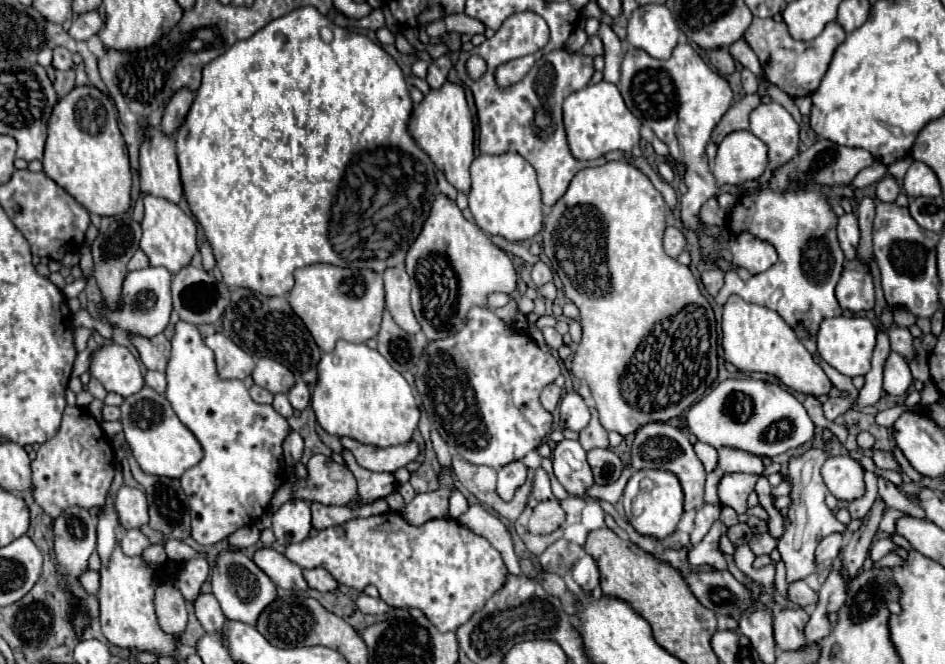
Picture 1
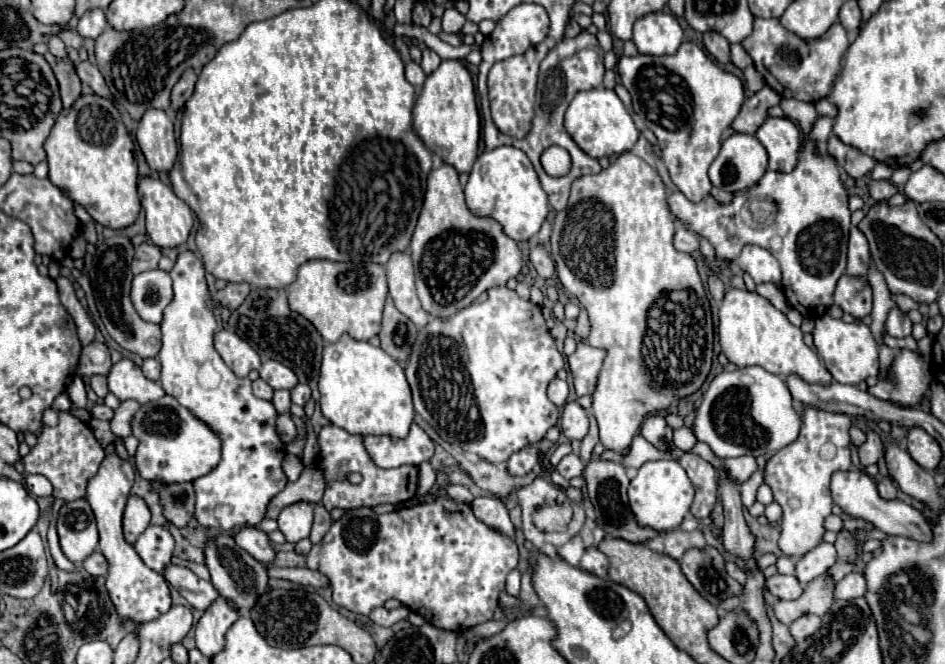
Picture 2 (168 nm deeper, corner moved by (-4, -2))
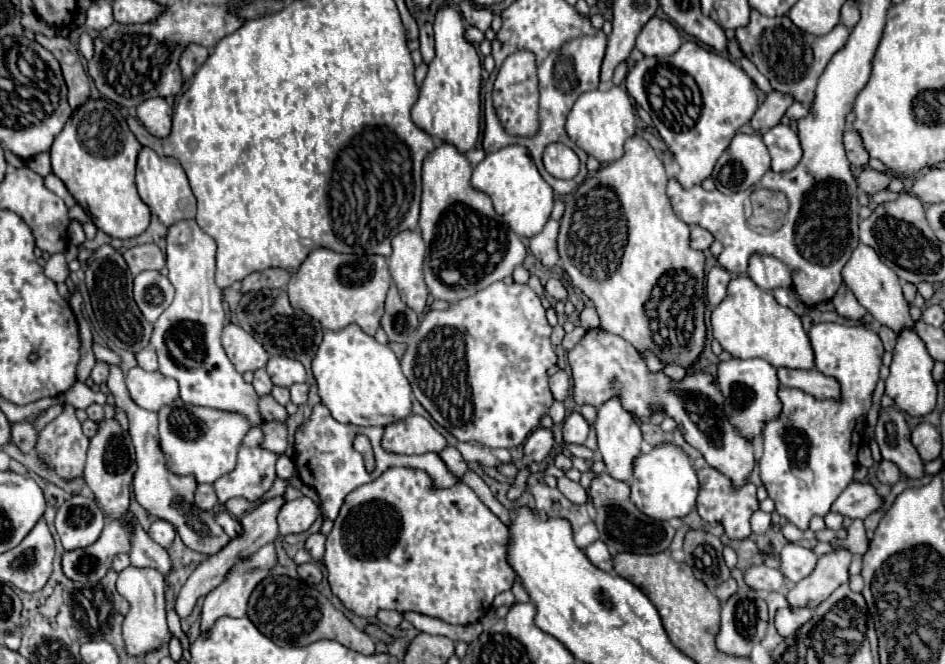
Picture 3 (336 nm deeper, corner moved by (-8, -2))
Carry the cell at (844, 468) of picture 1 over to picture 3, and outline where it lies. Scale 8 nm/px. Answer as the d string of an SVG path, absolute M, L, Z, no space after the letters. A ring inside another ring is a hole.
M851 482L841 496L833 502L831 510L839 512L847 518L861 518L865 520L869 514L877 512L885 500L877 494L877 490L867 482Z

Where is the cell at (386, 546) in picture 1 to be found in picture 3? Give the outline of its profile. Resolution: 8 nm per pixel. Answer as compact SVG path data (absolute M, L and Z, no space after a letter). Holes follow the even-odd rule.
M389 468L377 480L359 486L357 490L353 490L347 496L345 504L339 510L339 516L335 518L335 526L327 536L323 564L327 568L327 580L329 580L331 592L343 602L343 606L347 610L351 610L357 616L373 618L379 610L397 610L397 612L413 610L413 612L421 612L421 614L439 618L439 620L449 622L449 624L465 626L465 624L479 622L485 616L485 612L491 608L493 598L505 590L511 590L513 580L515 580L515 570L507 562L509 560L509 542L511 542L509 528L477 498L477 494L469 486L455 484L453 488L445 488L445 490L431 490L431 480L425 472L411 470L411 468Z

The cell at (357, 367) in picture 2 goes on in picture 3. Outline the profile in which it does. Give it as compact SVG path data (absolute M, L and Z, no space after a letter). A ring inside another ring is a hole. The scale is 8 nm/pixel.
M349 324L339 332L325 332L313 358L313 374L321 402L337 422L385 428L413 414L411 386L401 372L397 356L387 344L375 342L375 338L367 336L357 324Z

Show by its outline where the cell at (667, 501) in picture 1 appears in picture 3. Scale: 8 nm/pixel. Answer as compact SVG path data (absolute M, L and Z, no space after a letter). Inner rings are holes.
M661 444L653 448L649 454L641 454L635 460L633 482L631 482L631 502L649 518L671 520L671 518L687 516L695 506L697 492L699 492L697 474L687 454L681 448L673 444Z

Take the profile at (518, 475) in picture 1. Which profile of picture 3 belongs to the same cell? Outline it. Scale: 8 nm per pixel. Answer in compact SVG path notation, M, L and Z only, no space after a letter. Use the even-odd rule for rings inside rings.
M537 428L523 444L523 454L527 462L543 462L549 456L551 448L553 448L553 432L545 428Z

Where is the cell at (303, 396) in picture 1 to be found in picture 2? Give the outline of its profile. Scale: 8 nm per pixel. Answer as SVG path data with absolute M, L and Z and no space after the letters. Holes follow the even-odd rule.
M297 384L291 390L291 402L295 402L297 406L305 406L305 402L309 402L311 398L311 388L307 384Z

